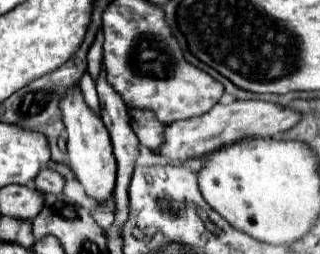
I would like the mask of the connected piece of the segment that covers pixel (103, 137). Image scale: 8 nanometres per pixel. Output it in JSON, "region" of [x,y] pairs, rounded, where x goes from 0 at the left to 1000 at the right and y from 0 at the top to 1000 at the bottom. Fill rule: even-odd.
{"region":[[[219,343],[188,398],[188,445],[213,531],[213,618],[238,705],[256,720],[269,768],[306,799],[325,799],[350,776],[363,720],[363,626],[350,610],[350,563],[338,508],[319,469],[269,413],[250,343]]]}

